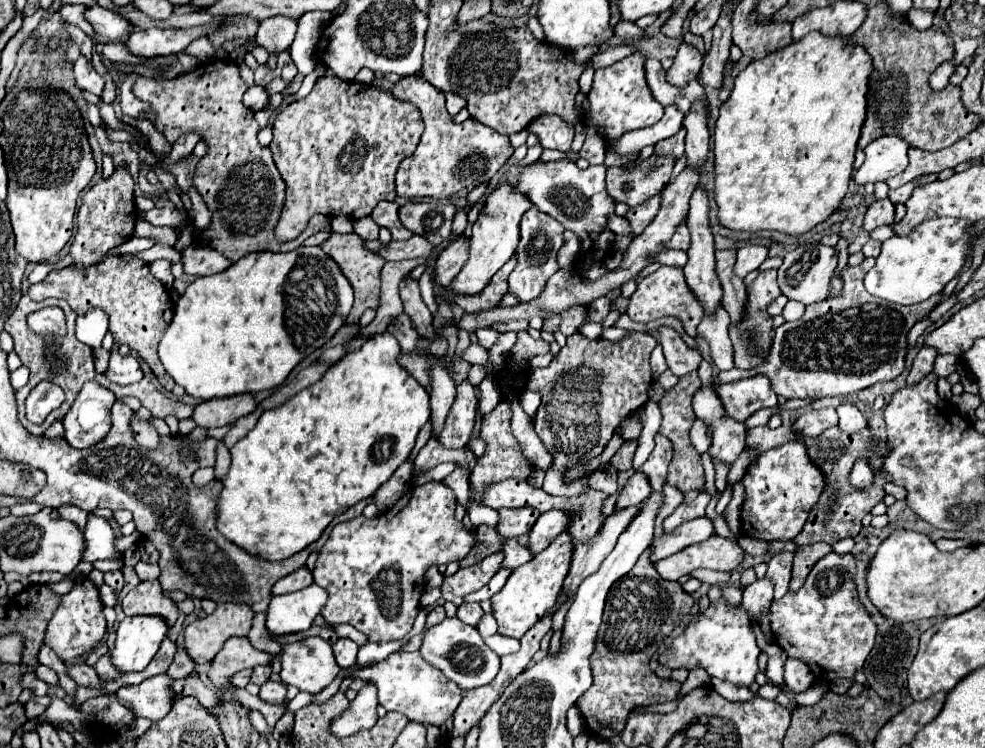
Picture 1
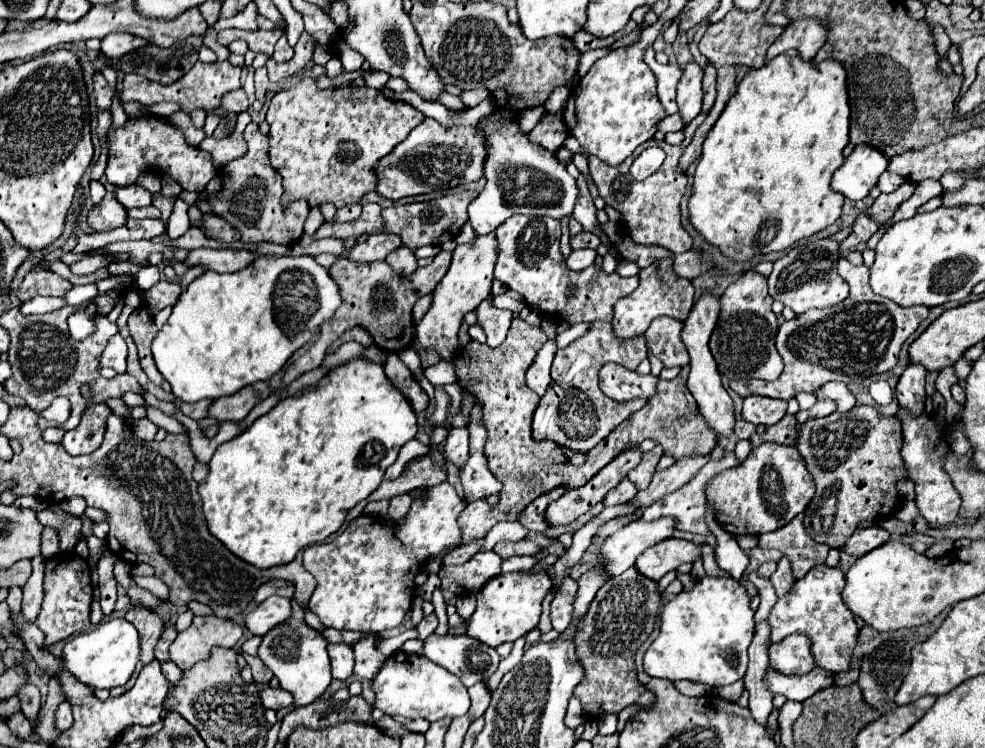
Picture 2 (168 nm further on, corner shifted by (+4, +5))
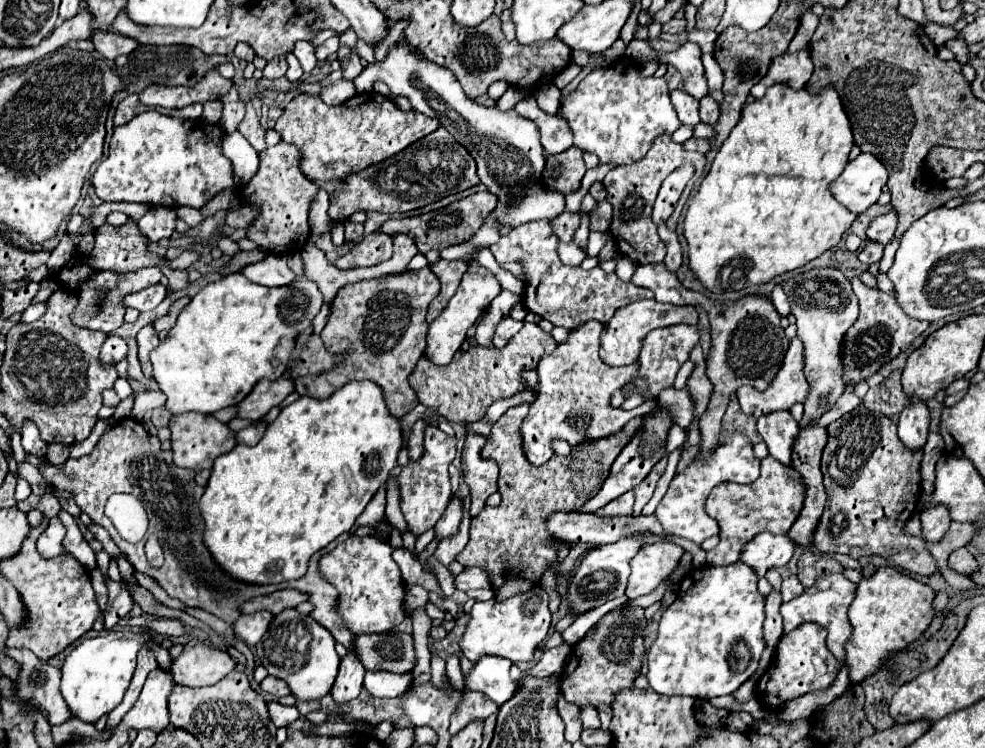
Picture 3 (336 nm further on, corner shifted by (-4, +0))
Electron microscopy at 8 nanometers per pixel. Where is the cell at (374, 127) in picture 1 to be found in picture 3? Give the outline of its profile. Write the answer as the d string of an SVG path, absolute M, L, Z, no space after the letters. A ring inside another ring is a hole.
M377 92L355 94L345 100L345 104L337 106L325 104L319 96L297 94L275 122L275 130L281 134L281 140L299 150L301 172L315 182L345 180L347 176L401 152L411 142L417 142L437 128L437 118L425 116L417 110L403 112L391 98Z

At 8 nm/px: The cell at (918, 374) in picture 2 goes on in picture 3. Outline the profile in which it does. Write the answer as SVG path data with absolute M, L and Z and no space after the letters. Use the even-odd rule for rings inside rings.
M911 398L899 416L899 438L909 450L923 448L927 442L929 408L927 402Z

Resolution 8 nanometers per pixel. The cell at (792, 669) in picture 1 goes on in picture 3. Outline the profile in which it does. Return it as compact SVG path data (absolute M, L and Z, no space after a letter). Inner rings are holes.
M803 624L801 628L795 628L793 632L783 634L781 642L777 644L773 662L763 678L765 704L769 704L771 708L777 708L791 698L799 698L805 692L827 688L835 680L841 668L841 662L825 648L825 636L827 636L825 628L817 624Z

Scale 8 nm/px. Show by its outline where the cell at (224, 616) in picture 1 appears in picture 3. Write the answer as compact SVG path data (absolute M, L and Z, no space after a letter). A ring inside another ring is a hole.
M189 640L173 662L171 676L183 686L215 684L235 668L235 662L227 650L209 648L203 640Z

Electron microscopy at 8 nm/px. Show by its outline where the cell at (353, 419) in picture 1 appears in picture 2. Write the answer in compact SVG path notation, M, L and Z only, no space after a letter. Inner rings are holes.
M363 359L341 365L303 395L279 401L247 431L217 447L207 463L209 475L199 485L207 527L233 555L259 569L291 563L299 549L325 541L339 531L349 509L379 487L385 469L395 463L399 449L415 433L415 411L385 377L383 365Z

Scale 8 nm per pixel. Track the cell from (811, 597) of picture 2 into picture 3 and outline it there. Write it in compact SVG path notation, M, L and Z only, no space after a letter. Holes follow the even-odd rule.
M843 574L819 576L817 582L811 588L807 588L801 596L781 604L783 632L789 634L793 628L799 628L805 622L815 622L827 630L827 648L839 662L845 662L845 644L853 636L853 626L847 618L847 608L853 602L853 598L855 598L855 584L847 580Z

